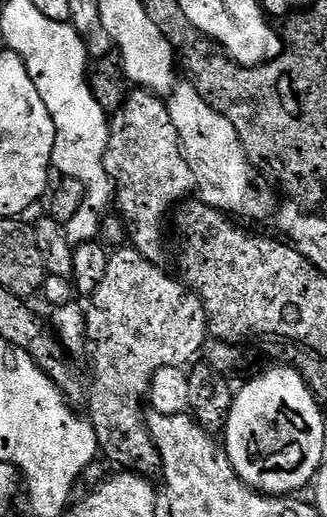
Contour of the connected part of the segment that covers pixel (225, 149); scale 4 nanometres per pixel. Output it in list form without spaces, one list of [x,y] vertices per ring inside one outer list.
[[[187,82],[173,83],[171,92],[167,93],[166,103],[170,122],[174,122],[174,130],[178,130],[184,160],[190,166],[190,174],[194,174],[196,179],[195,191],[198,193],[199,199],[203,200],[205,204],[209,204],[210,207],[217,208],[219,212],[231,214],[233,217],[249,216],[252,220],[270,219],[276,212],[276,200],[266,189],[256,185],[256,180],[252,177],[253,161],[249,160],[244,153],[244,147],[234,126],[230,126],[230,122],[226,122],[226,118],[222,118],[222,114],[218,114],[218,110],[211,108],[202,98],[202,94],[198,94],[198,90],[194,90],[192,85]]]

